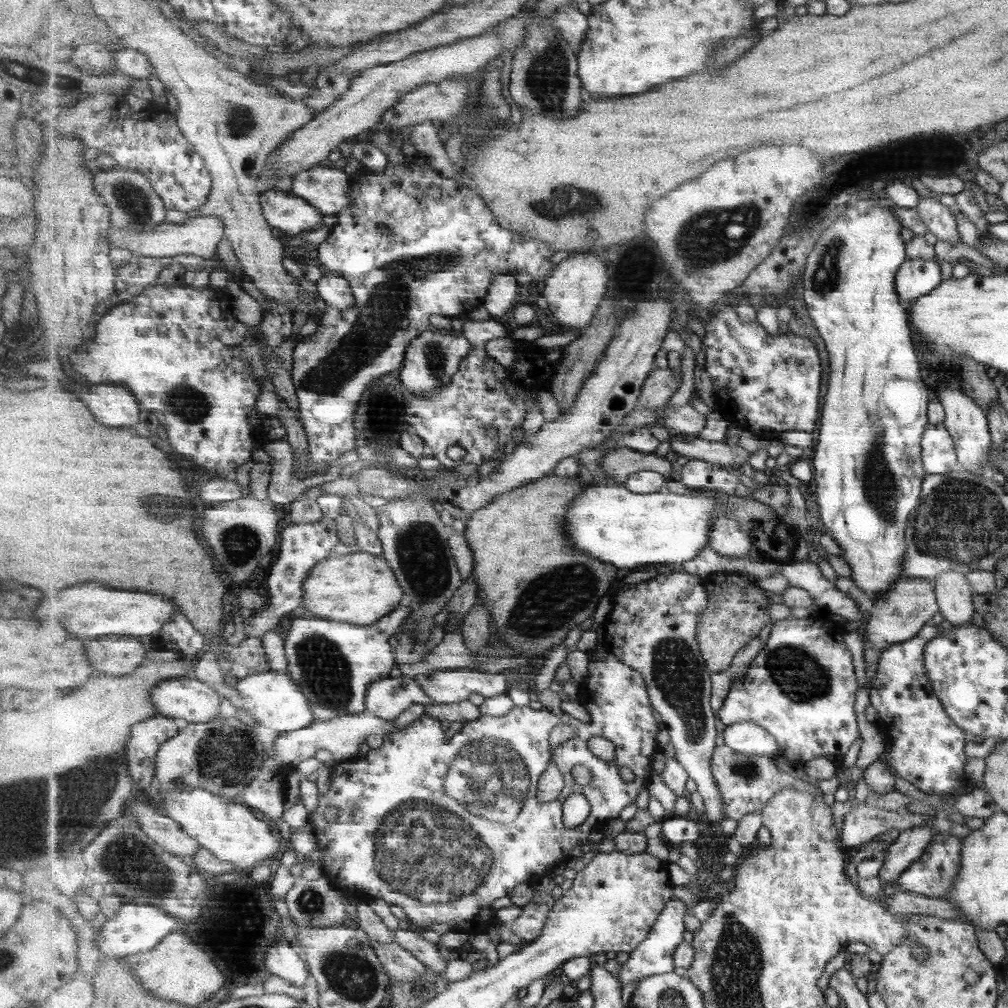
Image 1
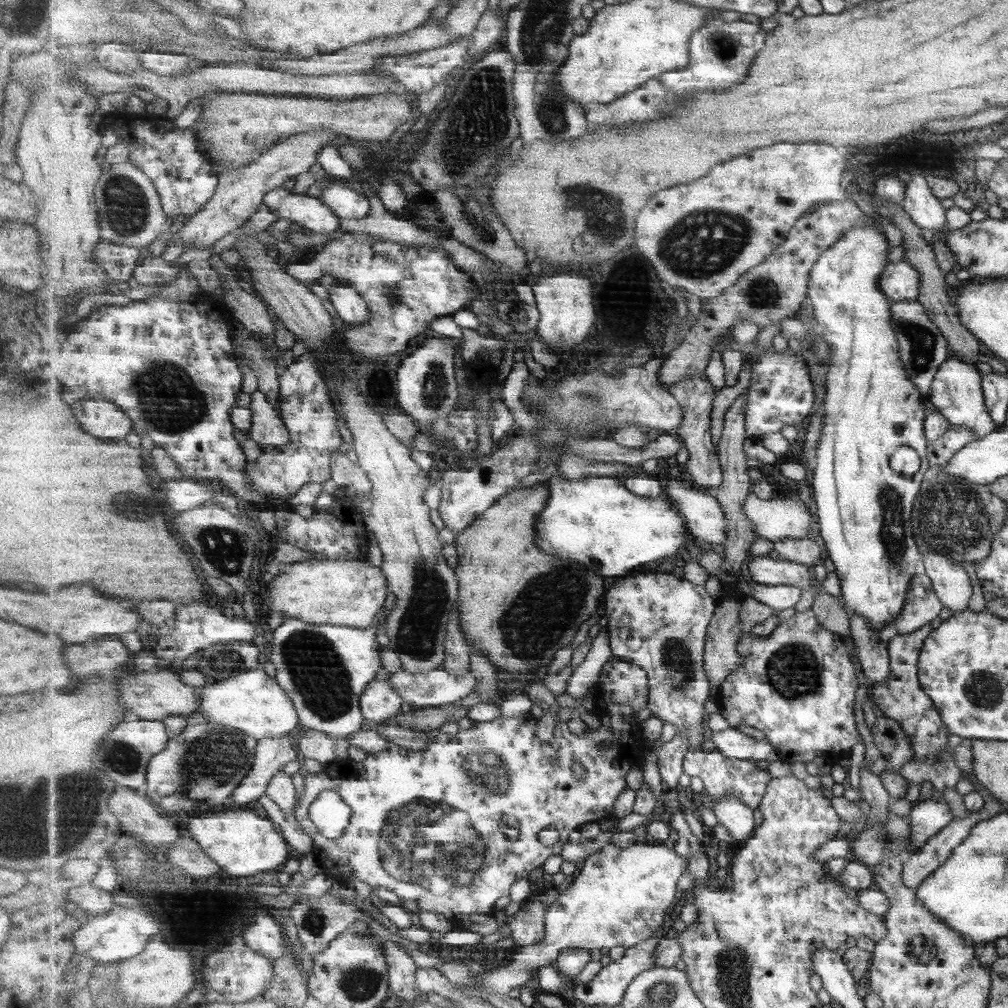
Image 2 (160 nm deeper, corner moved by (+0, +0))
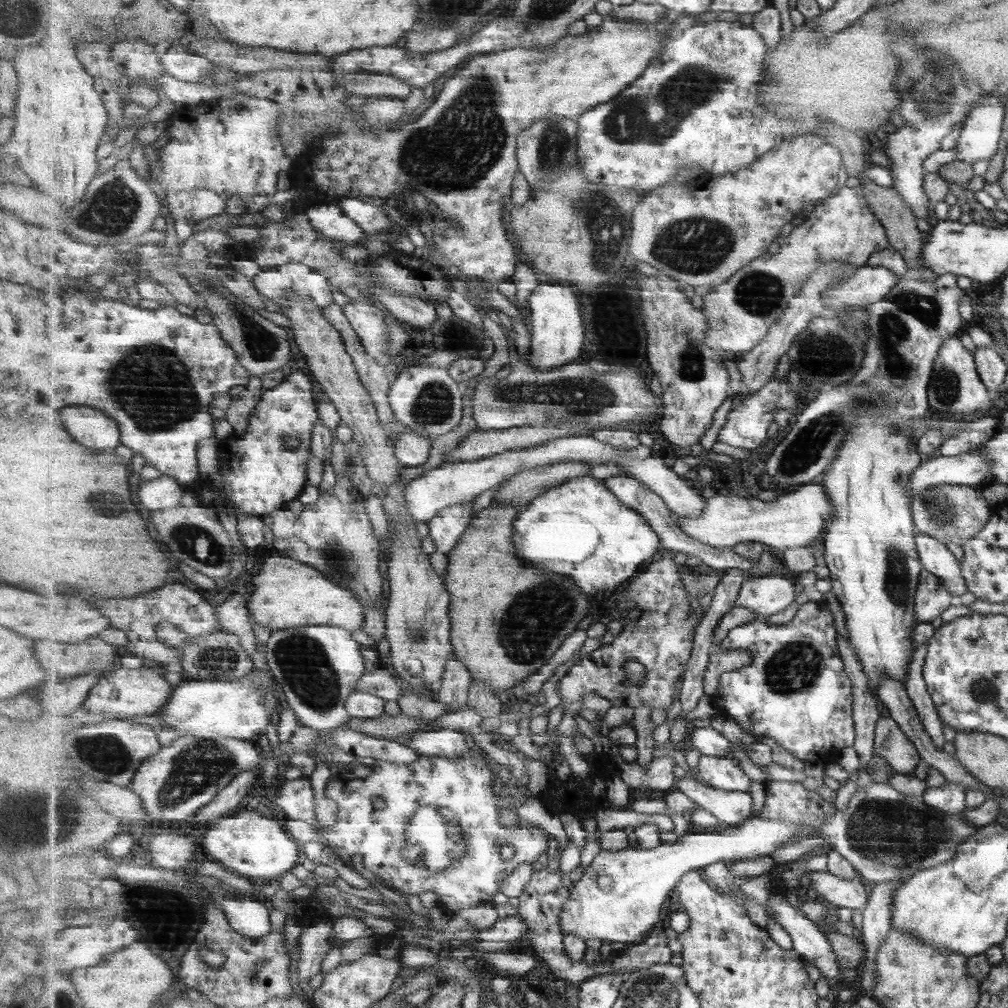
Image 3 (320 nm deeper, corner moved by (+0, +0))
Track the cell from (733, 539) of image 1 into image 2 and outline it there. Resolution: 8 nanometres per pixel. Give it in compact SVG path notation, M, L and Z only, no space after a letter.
M679 480L667 482L667 496L687 519L687 529L699 542L727 542L727 520L721 504L713 496L687 488Z

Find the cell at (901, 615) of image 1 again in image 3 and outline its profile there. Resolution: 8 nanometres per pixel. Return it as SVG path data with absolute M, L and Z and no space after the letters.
M922 570L914 601L917 623L931 623L932 620L956 602L952 594L942 585L940 578Z

